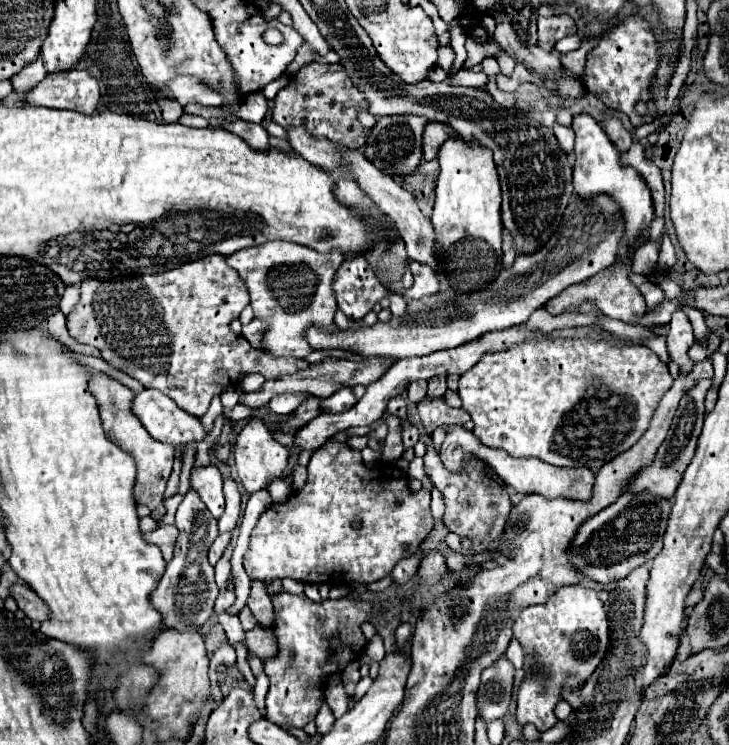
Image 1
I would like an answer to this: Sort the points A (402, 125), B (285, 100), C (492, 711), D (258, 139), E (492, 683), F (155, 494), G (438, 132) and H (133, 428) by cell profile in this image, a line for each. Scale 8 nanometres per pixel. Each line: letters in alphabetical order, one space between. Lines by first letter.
A
B
C E
D
F H
G

